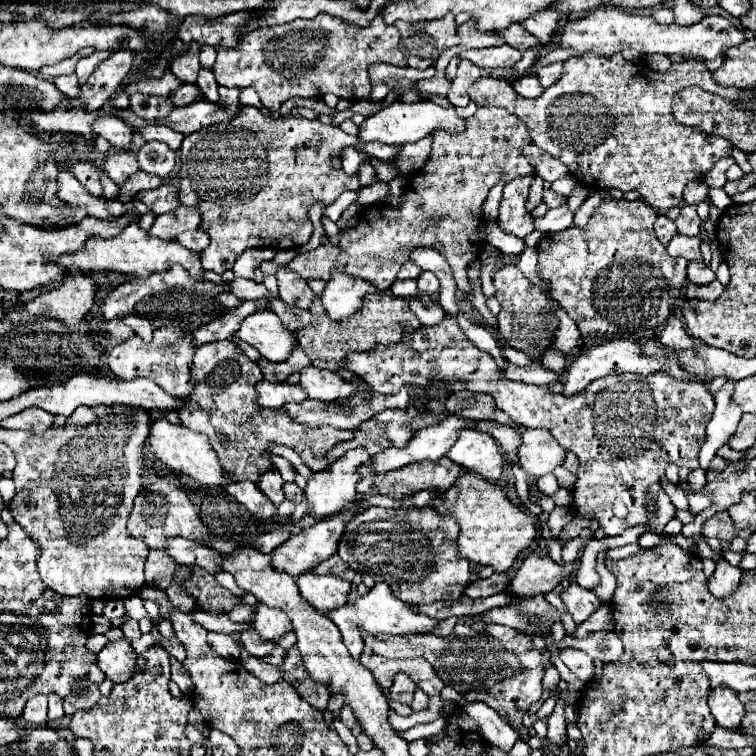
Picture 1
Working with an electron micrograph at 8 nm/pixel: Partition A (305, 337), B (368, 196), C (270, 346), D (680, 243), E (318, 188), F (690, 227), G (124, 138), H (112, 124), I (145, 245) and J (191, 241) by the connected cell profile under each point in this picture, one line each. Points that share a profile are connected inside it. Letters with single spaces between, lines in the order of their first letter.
A
B
C
D
E
F
G H
I
J

